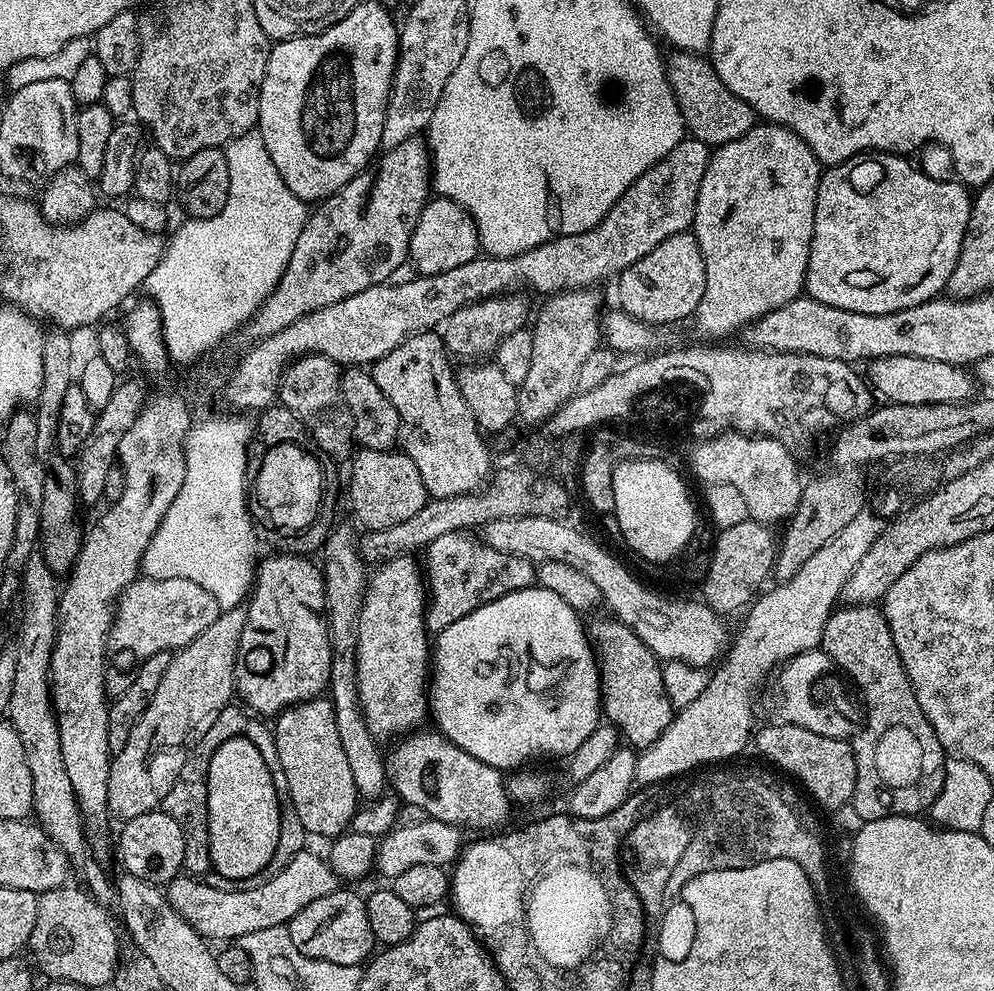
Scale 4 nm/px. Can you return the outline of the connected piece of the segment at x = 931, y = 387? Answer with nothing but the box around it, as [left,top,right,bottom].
[867,356,978,404]

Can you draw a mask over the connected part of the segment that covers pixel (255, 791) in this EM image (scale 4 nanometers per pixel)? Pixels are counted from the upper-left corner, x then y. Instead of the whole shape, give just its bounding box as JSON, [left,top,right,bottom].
[207,736,280,880]

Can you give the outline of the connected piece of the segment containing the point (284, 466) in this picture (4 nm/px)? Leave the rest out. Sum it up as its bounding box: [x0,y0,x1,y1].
[254,442,323,532]

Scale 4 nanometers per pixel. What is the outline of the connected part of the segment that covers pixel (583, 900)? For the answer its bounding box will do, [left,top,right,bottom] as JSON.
[526,868,608,970]

